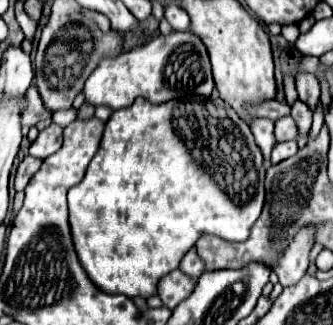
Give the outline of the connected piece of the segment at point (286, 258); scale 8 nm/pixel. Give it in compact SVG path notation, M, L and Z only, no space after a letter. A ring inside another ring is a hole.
M307 224L307 228L301 228L293 240L291 246L283 250L283 256L279 262L275 262L273 272L279 276L279 282L283 286L293 286L297 280L301 280L309 266L309 252L315 244L315 226Z

